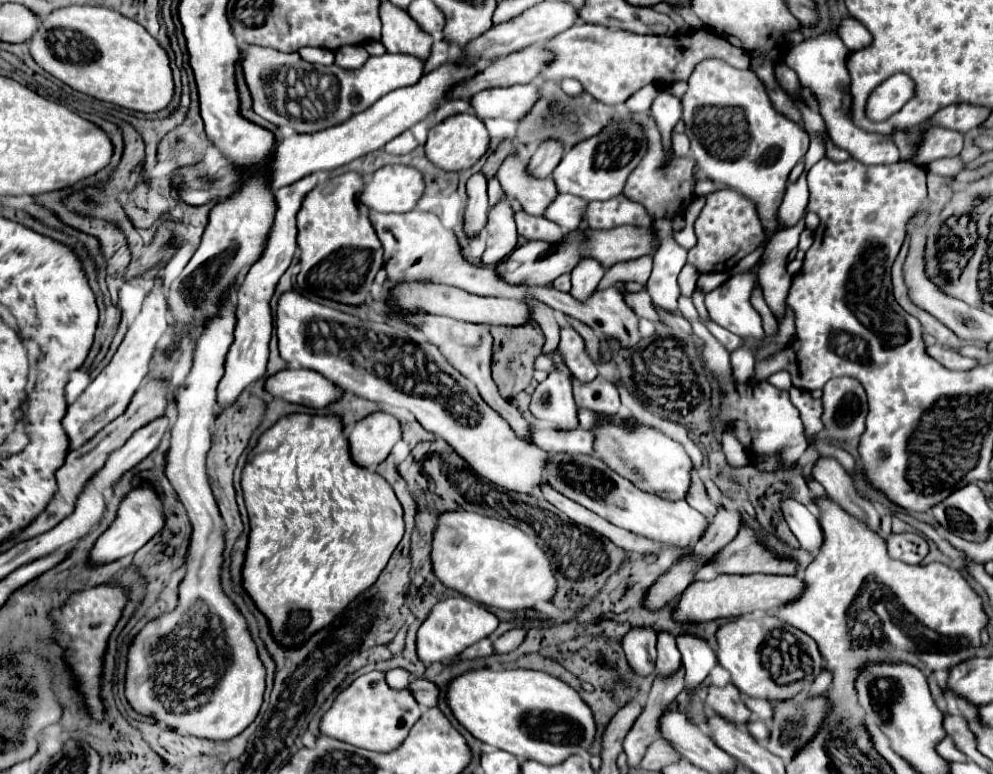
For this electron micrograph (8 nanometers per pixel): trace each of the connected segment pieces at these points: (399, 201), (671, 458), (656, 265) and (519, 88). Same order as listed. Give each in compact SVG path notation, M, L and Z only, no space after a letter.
M386 165L366 183L360 201L372 211L408 213L418 205L424 187L426 183L418 169L406 165Z
M602 425L594 431L594 435L596 435L594 443L596 453L616 473L636 483L636 487L640 487L642 491L660 495L662 499L684 499L690 485L692 461L680 443L672 441L662 431L650 427L626 431L616 425Z
M658 219L654 227L656 235L662 237L662 243L654 253L646 290L654 304L667 310L676 310L680 296L677 279L687 262L687 251L672 239L672 223L668 219Z
M536 83L512 85L512 87L494 87L476 93L470 103L476 109L480 119L486 117L506 117L506 119L524 119L536 101L540 99L540 89Z

